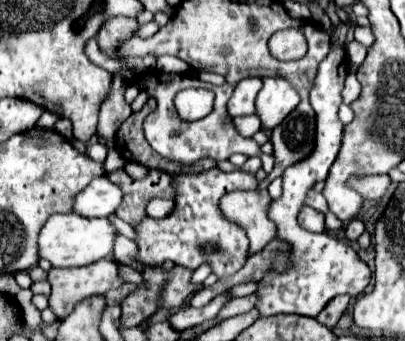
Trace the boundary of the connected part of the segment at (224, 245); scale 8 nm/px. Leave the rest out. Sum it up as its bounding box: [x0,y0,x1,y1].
[138,168,258,278]

